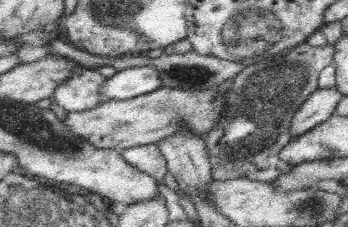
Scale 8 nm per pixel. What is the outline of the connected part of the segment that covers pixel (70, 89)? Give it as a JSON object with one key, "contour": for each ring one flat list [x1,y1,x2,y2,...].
{"contour":[[81,65,68,80,57,86,51,99,68,112,90,110,103,101,101,84,106,79,97,69,88,69]]}

